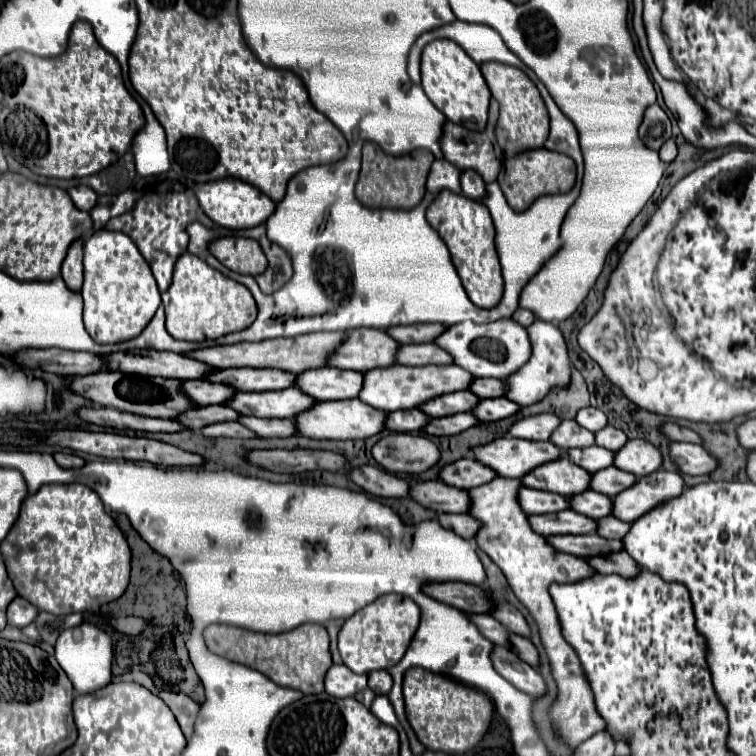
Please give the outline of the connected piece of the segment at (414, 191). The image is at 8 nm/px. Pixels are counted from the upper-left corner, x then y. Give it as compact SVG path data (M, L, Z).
M364 142L362 170L356 184L356 198L368 208L414 208L426 192L426 176L434 154L430 150L412 150L402 156L384 154L374 142Z

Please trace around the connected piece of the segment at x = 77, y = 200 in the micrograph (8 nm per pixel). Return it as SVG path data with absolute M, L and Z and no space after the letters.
M78 184L78 186L70 188L68 194L70 194L72 202L76 204L76 208L80 208L80 210L88 212L96 204L96 192L92 188L84 186L84 184Z

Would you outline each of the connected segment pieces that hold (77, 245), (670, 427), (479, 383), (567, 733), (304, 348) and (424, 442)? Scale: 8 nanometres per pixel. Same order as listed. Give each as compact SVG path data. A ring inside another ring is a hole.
M78 238L72 242L64 262L62 262L62 278L68 284L68 288L74 288L76 292L82 286L82 248L86 238Z
M662 422L660 424L660 432L664 432L664 436L668 436L670 440L684 440L684 442L702 444L702 440L700 440L700 436L696 432L692 432L690 428L678 426L676 422Z
M476 378L472 380L470 388L478 398L496 398L504 394L504 382L502 380L484 380L484 378Z
M496 478L488 484L482 484L480 488L472 488L472 492L468 492L472 496L472 508L468 510L468 514L480 520L480 532L476 532L474 536L476 546L484 550L492 558L492 562L504 572L512 592L528 608L528 612L532 614L538 626L540 642L546 650L552 678L558 688L556 700L548 708L552 730L570 750L574 750L580 746L580 742L588 740L588 736L604 730L604 720L598 716L594 708L592 692L584 680L576 652L564 642L560 634L560 624L558 624L554 602L548 596L548 586L552 582L572 582L572 580L588 578L594 574L594 570L586 564L586 560L578 556L552 550L546 538L538 536L530 528L526 514L522 512L516 500L516 492L520 486L522 486L520 480Z
M312 332L294 338L276 338L262 342L240 342L228 346L210 346L200 348L198 352L186 352L184 356L192 356L204 364L212 364L212 368L234 368L234 366L252 366L252 368L278 368L284 372L304 372L310 368L326 366L328 354L342 342L342 332Z
M388 434L372 448L374 460L388 472L418 474L434 466L440 452L432 440L422 434Z

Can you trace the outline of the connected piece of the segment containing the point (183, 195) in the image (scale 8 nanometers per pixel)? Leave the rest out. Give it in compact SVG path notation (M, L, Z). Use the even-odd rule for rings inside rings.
M178 184L178 188L172 188L170 192L166 194L160 194L156 190L150 190L148 194L144 194L132 210L124 212L122 216L116 216L112 218L106 228L108 230L120 230L120 232L126 232L138 246L140 254L146 258L146 262L150 264L152 268L152 274L158 282L158 290L164 292L170 282L172 282L172 268L174 268L174 262L176 258L186 252L188 248L188 232L186 232L186 226L194 220L200 220L204 222L206 226L210 226L212 222L208 220L208 216L204 216L204 212L200 212L200 204L196 200L196 196L190 192L190 188L182 188Z

